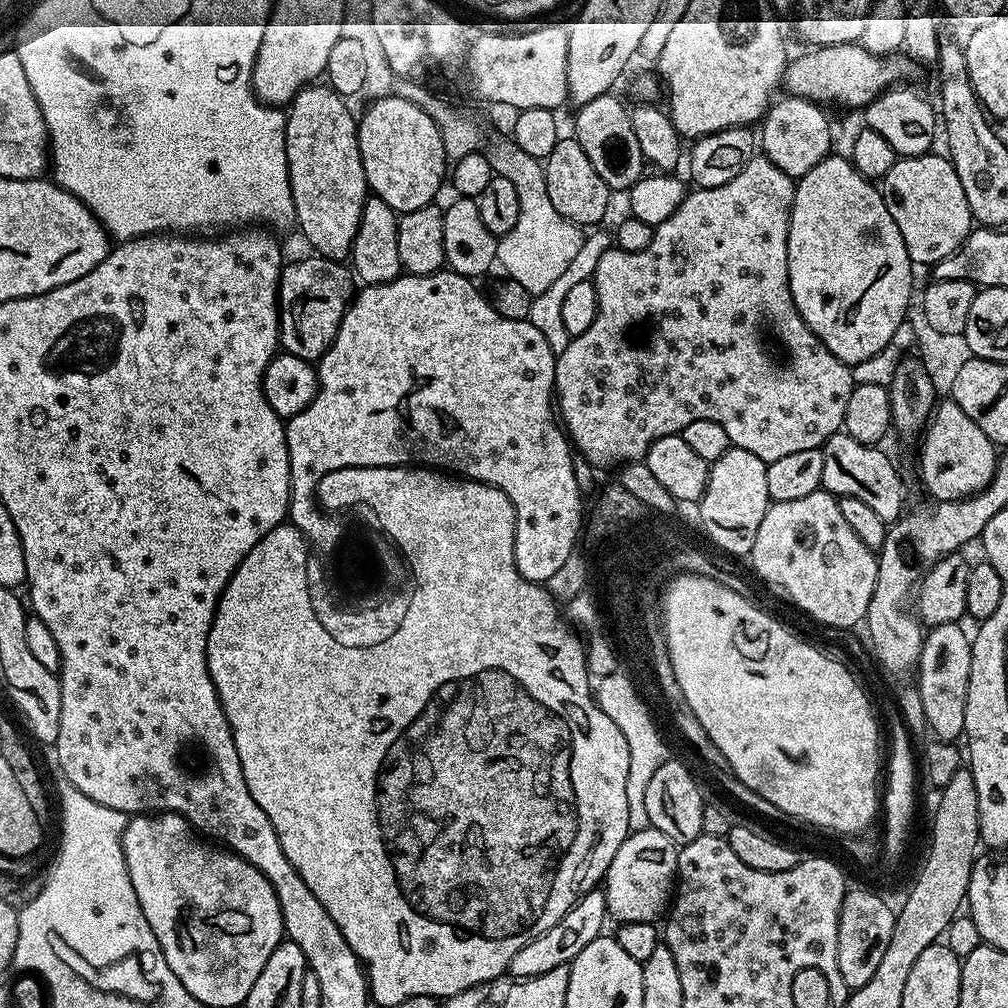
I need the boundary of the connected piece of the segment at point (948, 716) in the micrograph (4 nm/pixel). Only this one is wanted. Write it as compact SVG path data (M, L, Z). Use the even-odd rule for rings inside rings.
M959 623L937 624L927 629L923 637L918 663L920 681L918 687L922 696L922 719L937 732L941 741L955 741L964 730L966 714L966 690L970 682L970 650L972 642L969 633L960 629Z

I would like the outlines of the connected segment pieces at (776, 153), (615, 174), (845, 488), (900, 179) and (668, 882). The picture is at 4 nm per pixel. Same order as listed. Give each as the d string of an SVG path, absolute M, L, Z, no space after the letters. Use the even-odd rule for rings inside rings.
M788 94L785 97L785 100L777 99L765 111L762 117L764 129L758 132L758 144L763 155L767 156L770 162L774 162L778 170L790 177L799 178L833 151L832 128L828 125L827 114L824 113L827 111L821 105L803 96Z
M609 94L594 98L594 102L579 105L577 112L580 113L576 116L574 139L582 146L582 150L586 150L586 158L590 158L594 170L598 170L598 178L602 178L602 182L606 182L606 186L613 193L627 193L646 172L646 161L642 154L642 146L638 146L638 137L634 134L631 111L627 107L624 109L623 102L616 97L616 94Z
M843 430L835 432L822 447L823 491L830 492L837 498L841 496L858 498L861 502L866 502L866 506L870 506L870 510L874 510L874 514L878 514L878 518L882 518L885 522L900 519L906 508L904 484L900 481L891 458L883 452L883 447L858 442Z
M944 154L934 155L897 158L882 178L886 210L898 222L902 242L906 242L906 250L916 266L931 266L957 252L974 227L966 190L962 190L951 159Z
M647 827L633 831L618 846L618 854L610 862L602 881L609 917L620 924L646 922L651 924L665 915L670 904L670 893L677 883L676 854L678 845L662 830Z

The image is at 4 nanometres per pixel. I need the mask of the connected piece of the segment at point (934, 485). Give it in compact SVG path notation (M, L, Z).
M951 399L935 409L923 433L924 449L920 452L920 474L933 501L962 499L982 491L995 474L998 456L992 440Z

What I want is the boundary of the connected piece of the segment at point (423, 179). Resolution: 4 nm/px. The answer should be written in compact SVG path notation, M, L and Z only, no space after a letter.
M381 96L368 106L364 117L359 117L358 135L369 189L398 214L433 203L440 183L446 180L446 159L438 126L406 98Z

